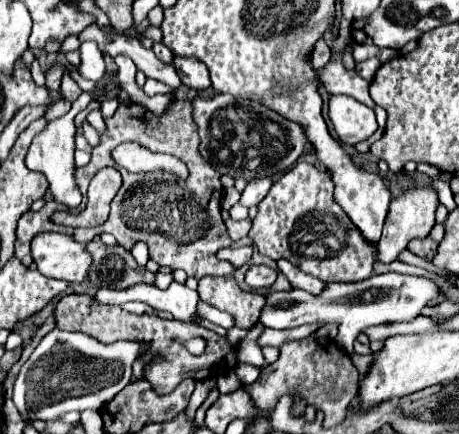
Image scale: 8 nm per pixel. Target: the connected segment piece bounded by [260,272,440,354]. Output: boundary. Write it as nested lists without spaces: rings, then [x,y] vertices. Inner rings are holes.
[[[396,272],[372,274],[368,280],[360,280],[360,282],[326,284],[324,294],[320,296],[308,294],[304,290],[270,292],[266,294],[266,304],[260,312],[260,324],[264,324],[266,328],[284,330],[284,328],[298,328],[302,324],[338,322],[340,325],[335,342],[342,350],[352,354],[352,342],[366,326],[386,324],[386,322],[410,322],[432,298],[440,298],[440,288],[428,278],[404,276]],[[364,294],[368,294],[368,300],[362,298]]]

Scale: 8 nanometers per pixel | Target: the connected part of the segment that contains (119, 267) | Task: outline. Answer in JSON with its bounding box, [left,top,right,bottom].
[88,242,154,288]

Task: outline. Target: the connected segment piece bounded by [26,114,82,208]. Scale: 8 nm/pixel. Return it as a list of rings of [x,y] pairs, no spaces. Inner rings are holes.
[[[72,114],[60,116],[46,124],[46,128],[34,136],[26,154],[26,166],[34,172],[42,172],[48,178],[50,192],[58,202],[64,202],[68,208],[76,208],[82,202],[80,192],[74,182],[74,118]]]

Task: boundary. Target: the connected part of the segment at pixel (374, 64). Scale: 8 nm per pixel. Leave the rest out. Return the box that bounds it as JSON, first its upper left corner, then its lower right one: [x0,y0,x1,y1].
[356,58,380,80]

